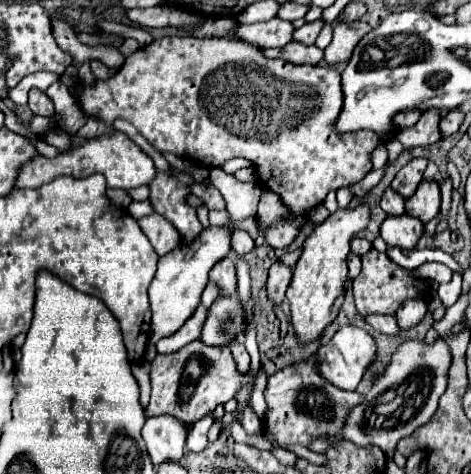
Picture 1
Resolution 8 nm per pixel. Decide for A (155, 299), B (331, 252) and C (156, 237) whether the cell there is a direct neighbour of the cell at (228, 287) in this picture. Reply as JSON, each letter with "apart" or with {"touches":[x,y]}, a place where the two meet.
{"A":{"touches":[215,264]},"B":"apart","C":"apart"}

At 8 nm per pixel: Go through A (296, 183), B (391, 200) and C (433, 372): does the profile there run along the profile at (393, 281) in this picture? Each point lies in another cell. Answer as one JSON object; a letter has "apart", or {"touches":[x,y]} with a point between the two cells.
{"A":"apart","B":"apart","C":"apart"}

